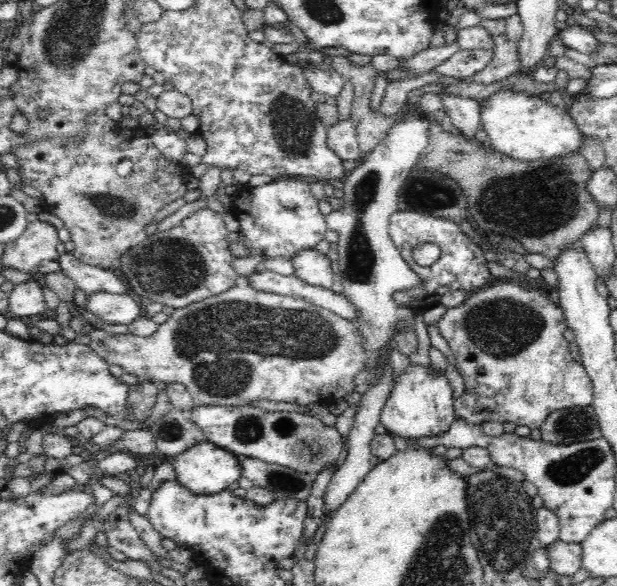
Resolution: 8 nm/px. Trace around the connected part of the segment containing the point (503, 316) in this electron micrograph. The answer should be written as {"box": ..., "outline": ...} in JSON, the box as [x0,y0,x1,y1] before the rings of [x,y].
{"box":[437,281,593,430],"outline":[[[499,281],[496,285],[481,287],[468,294],[460,305],[447,308],[437,326],[453,351],[458,371],[464,379],[464,392],[455,399],[456,420],[463,420],[471,426],[509,422],[535,430],[553,411],[593,404],[591,378],[581,361],[571,355],[569,342],[563,337],[568,328],[565,314],[544,290],[513,281]]]}

